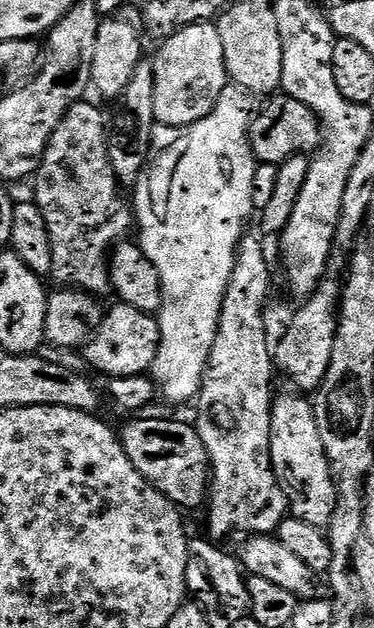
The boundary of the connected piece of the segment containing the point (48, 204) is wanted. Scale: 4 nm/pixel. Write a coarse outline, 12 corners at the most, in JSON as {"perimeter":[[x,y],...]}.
{"perimeter":[[88,101],[33,176],[50,278],[103,297],[133,211]]}

